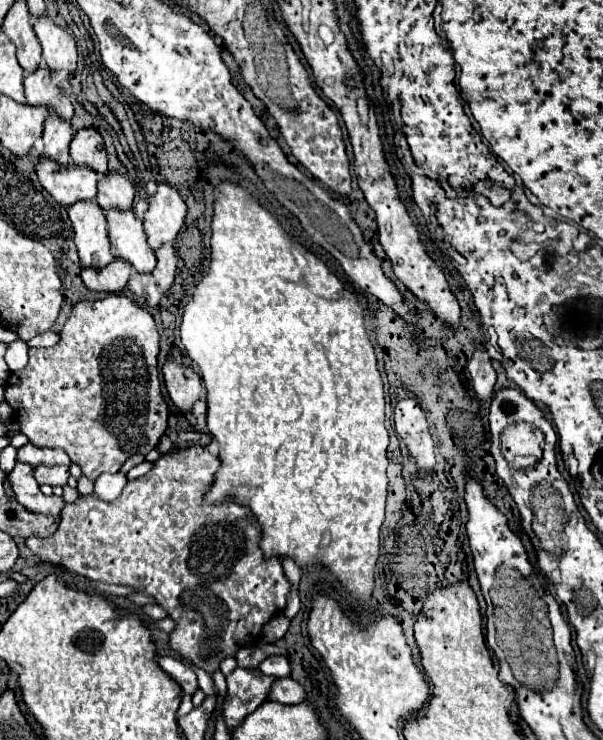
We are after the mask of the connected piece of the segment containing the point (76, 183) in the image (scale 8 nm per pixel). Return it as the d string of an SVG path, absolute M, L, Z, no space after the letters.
M41 158L35 164L41 186L63 206L71 206L79 200L95 200L99 174L89 166L61 166L51 158Z

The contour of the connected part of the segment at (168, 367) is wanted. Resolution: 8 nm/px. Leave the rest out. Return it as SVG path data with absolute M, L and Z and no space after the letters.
M169 358L163 364L163 380L173 404L181 412L191 410L203 388L199 374L191 366L179 364L173 358Z

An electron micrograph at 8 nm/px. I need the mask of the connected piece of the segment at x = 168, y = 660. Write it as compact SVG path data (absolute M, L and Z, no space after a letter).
M163 656L163 658L159 658L157 662L159 662L159 666L161 666L167 674L171 674L171 676L179 682L179 686L183 688L185 694L193 696L193 694L197 692L199 684L197 684L197 674L193 672L193 668L185 666L181 660L175 660L175 658L171 658L171 656Z

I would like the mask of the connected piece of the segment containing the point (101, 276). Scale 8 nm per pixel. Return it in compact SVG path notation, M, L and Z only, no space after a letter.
M115 256L115 260L101 270L81 270L81 278L89 290L119 294L127 288L131 272L133 266L129 266L129 262L121 262L121 258Z

